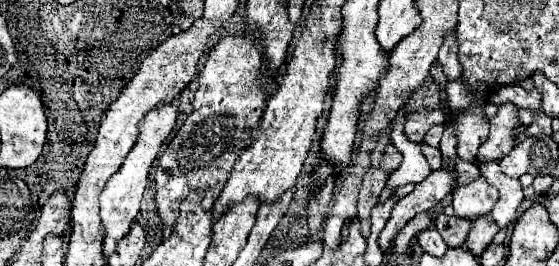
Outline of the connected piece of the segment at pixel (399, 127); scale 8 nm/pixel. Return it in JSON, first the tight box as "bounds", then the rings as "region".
{"bounds":[379,108,431,204],"region":[[[401,108],[401,110],[397,112],[397,118],[393,120],[395,124],[393,124],[393,130],[391,130],[391,142],[393,142],[393,146],[401,152],[403,160],[401,160],[401,166],[389,176],[385,188],[383,188],[381,196],[379,196],[379,204],[385,202],[385,200],[391,196],[393,188],[408,183],[419,184],[421,180],[425,180],[425,178],[431,174],[431,168],[429,168],[429,164],[427,164],[427,160],[425,160],[421,145],[411,142],[411,140],[405,136],[405,132],[403,132],[405,120],[407,120],[407,118],[405,118],[405,108]]]}

